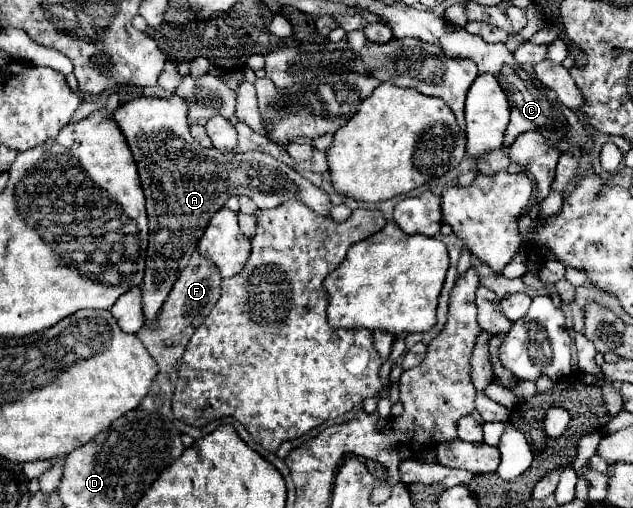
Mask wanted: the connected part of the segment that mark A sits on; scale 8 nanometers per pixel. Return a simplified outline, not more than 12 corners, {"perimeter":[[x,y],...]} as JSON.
{"perimeter":[[139,97],[115,111],[147,199],[141,285],[161,309],[229,195],[329,195],[259,151],[190,135],[189,103]]}

